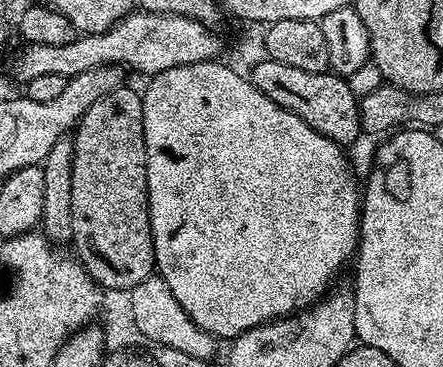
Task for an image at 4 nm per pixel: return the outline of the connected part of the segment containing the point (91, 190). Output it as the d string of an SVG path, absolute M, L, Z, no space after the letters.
M128 86L103 94L72 133L75 162L71 170L71 244L77 247L77 259L97 285L122 293L155 272L141 97L138 89L136 92Z

